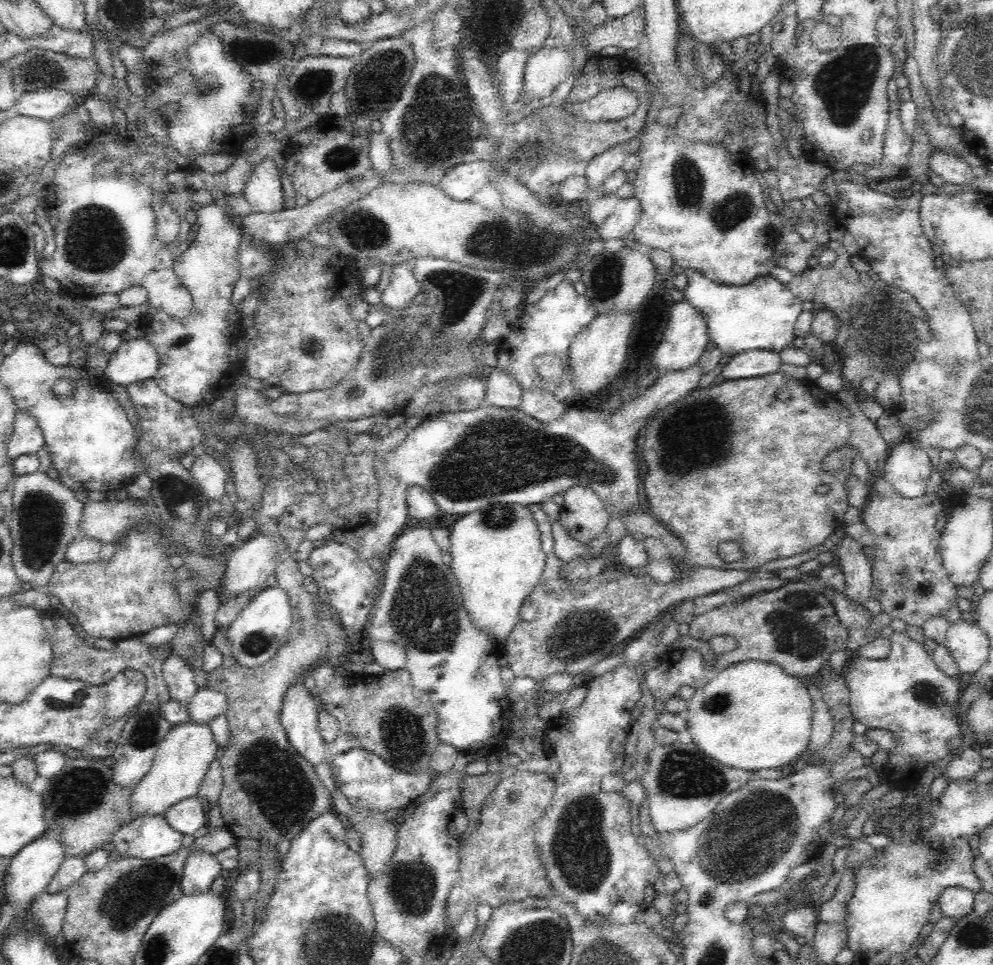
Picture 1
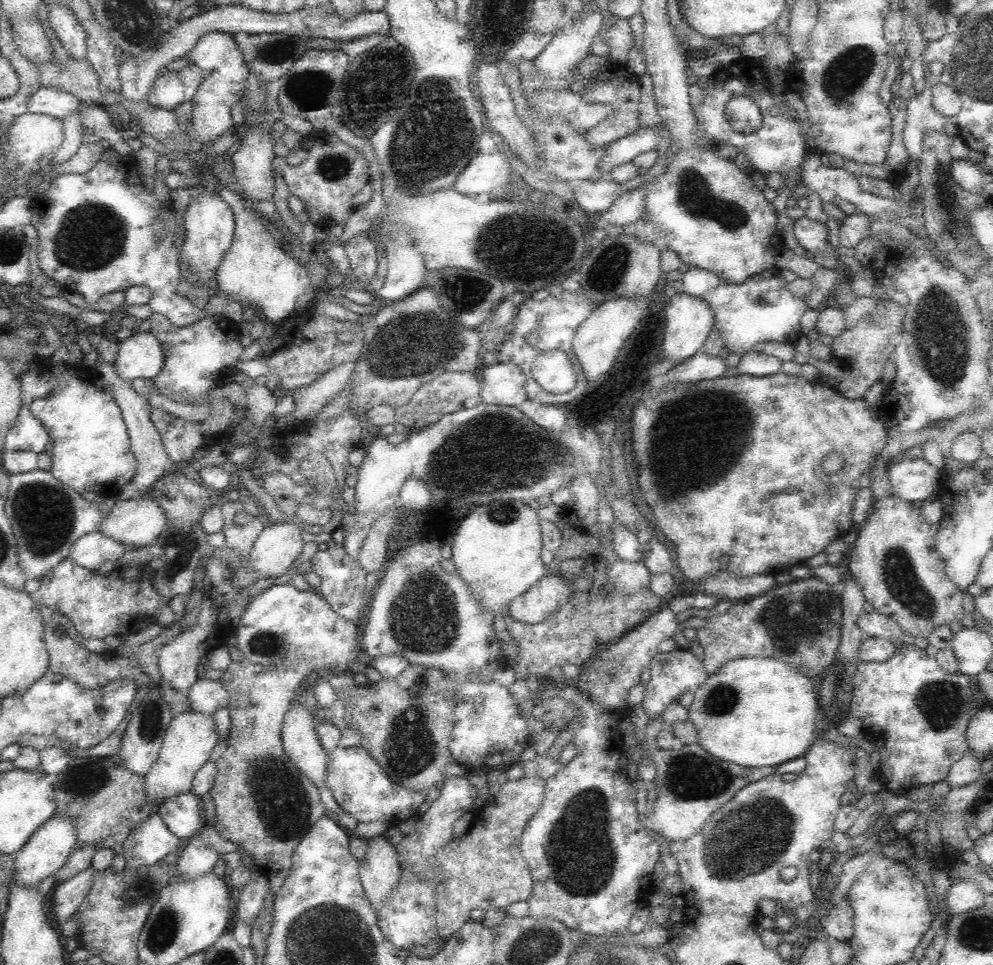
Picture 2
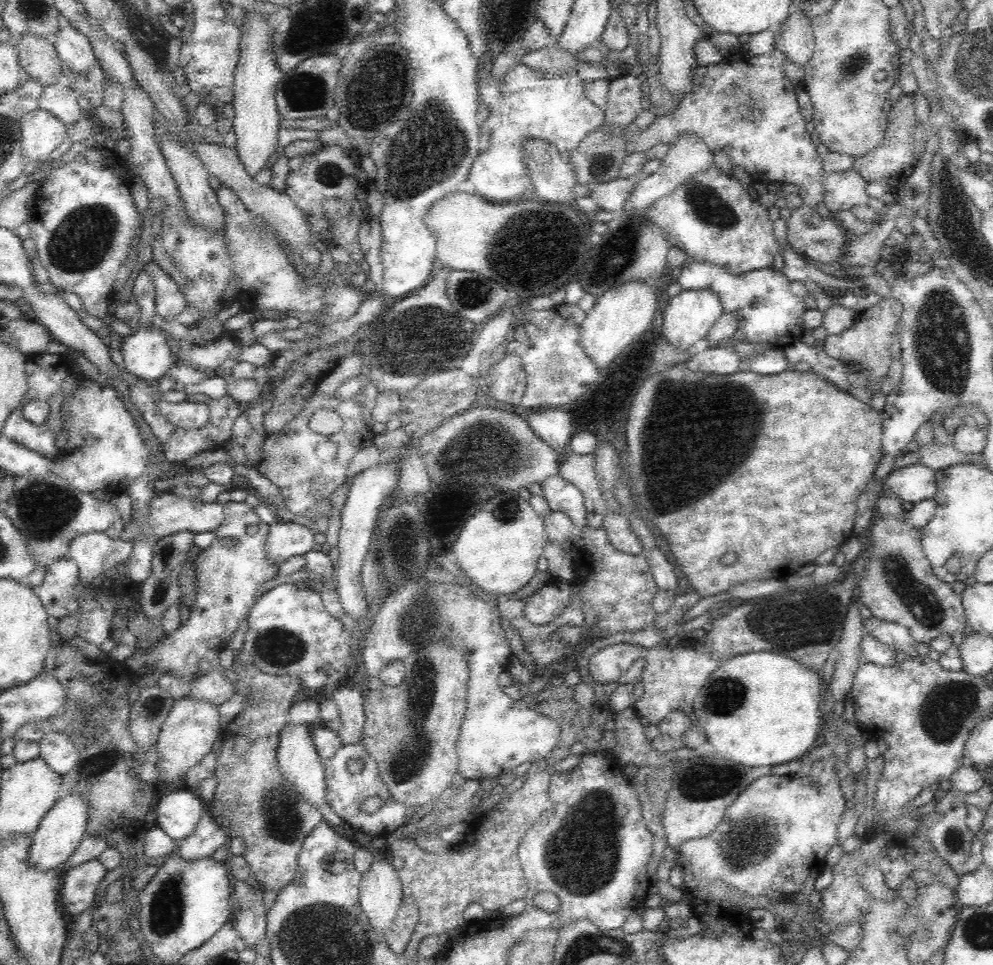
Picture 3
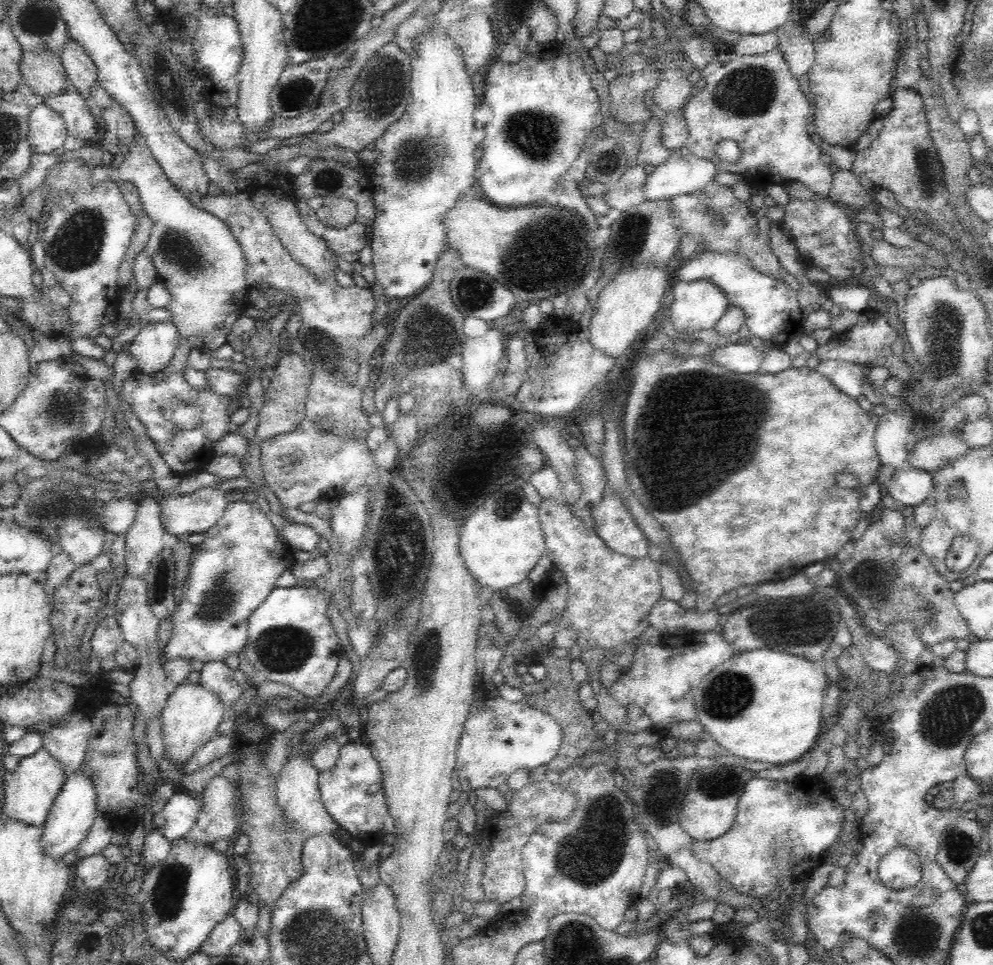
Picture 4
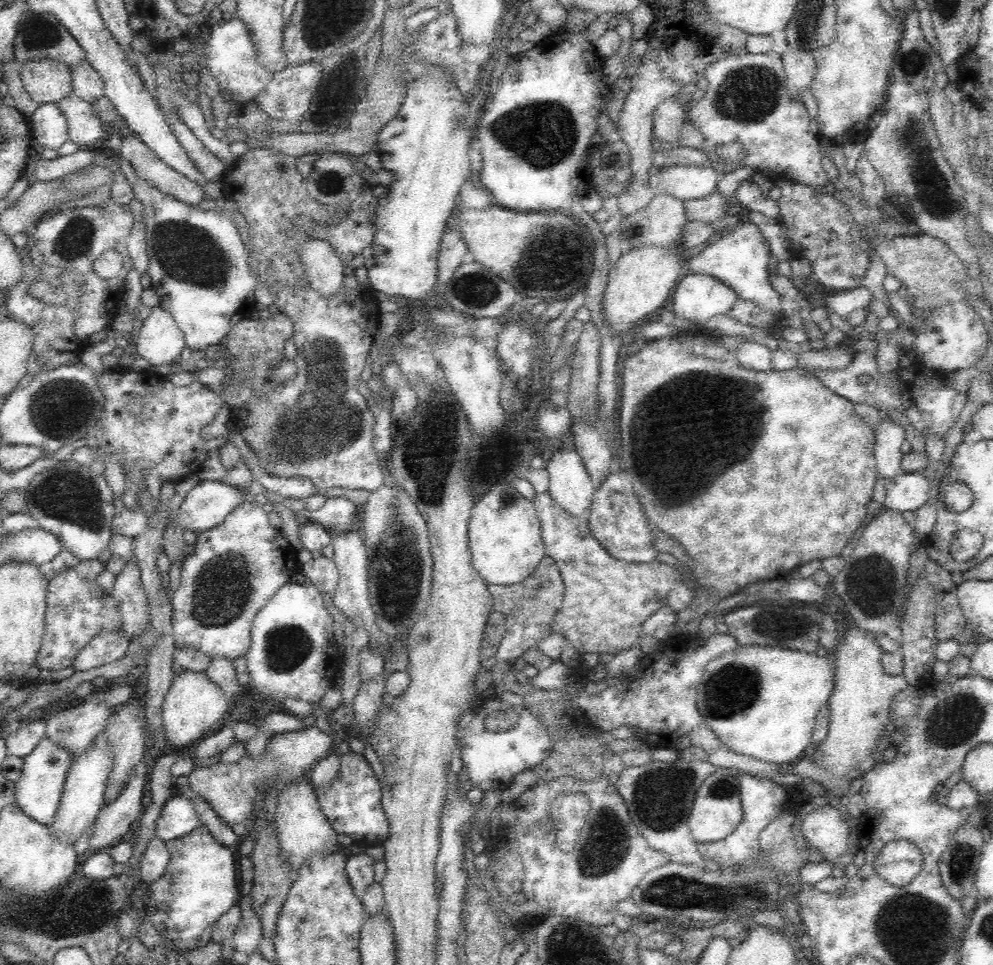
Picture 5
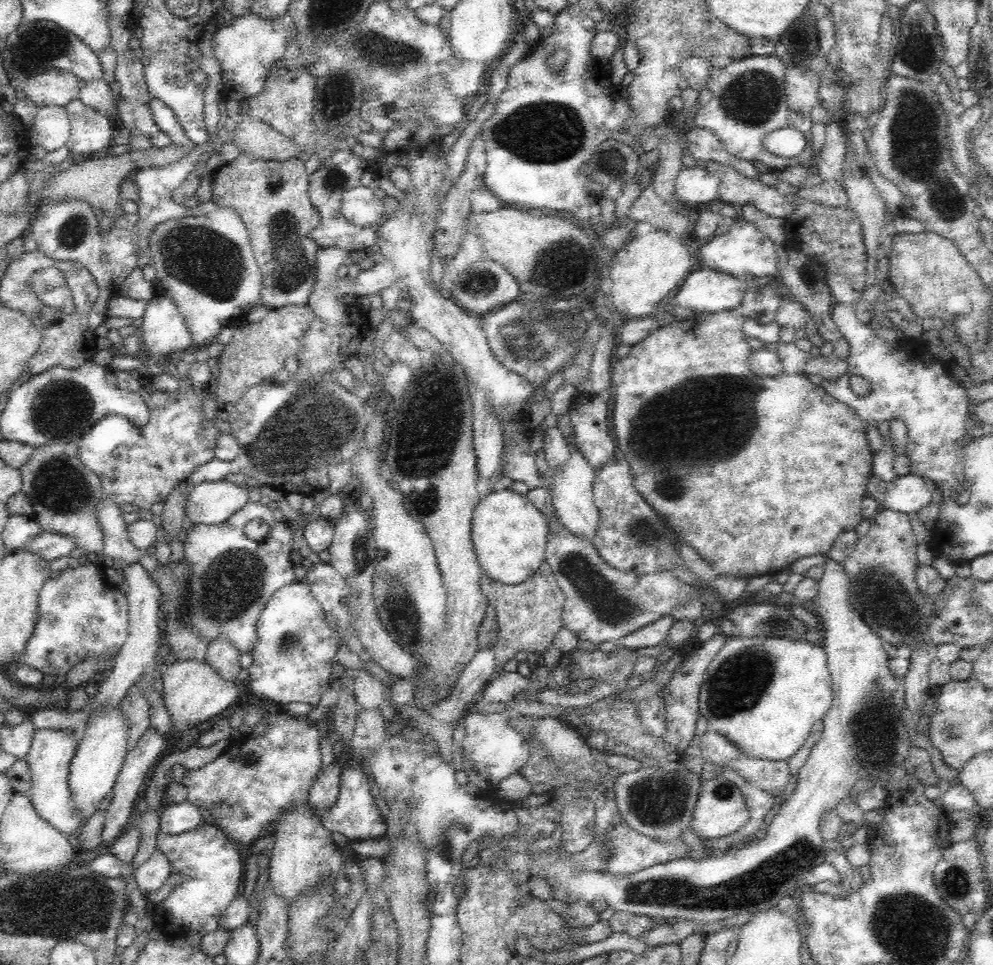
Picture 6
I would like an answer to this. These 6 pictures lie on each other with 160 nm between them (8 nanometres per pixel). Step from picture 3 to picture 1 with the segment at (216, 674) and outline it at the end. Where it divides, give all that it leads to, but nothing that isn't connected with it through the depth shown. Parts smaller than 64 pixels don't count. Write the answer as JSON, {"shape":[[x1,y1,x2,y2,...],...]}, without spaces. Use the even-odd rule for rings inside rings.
{"shape":[[207,686,200,687,186,703,190,721,195,724,209,725,214,718,228,712,226,694]]}

